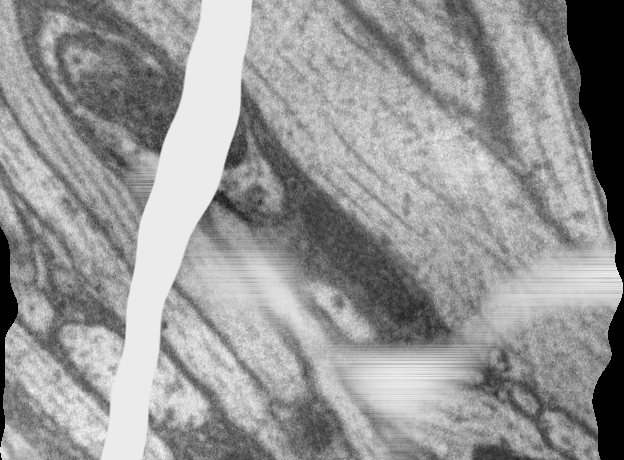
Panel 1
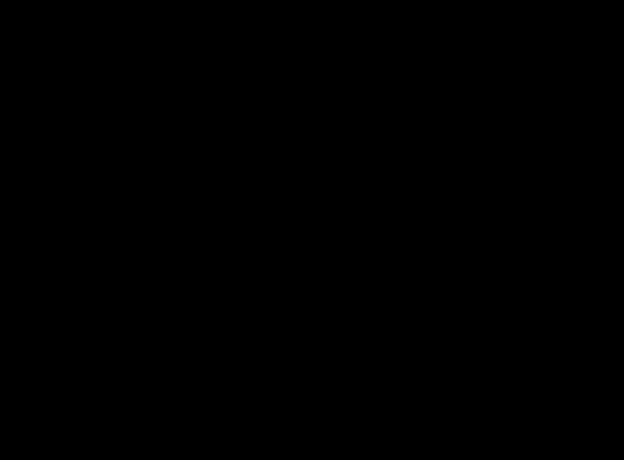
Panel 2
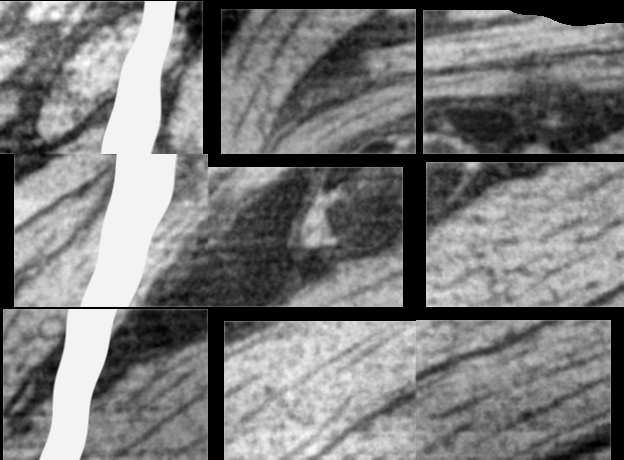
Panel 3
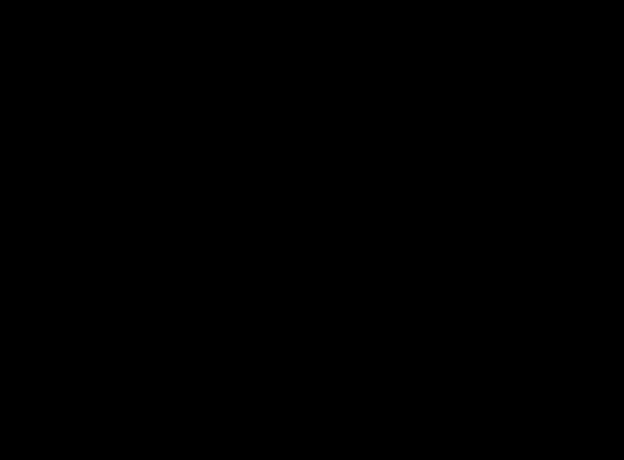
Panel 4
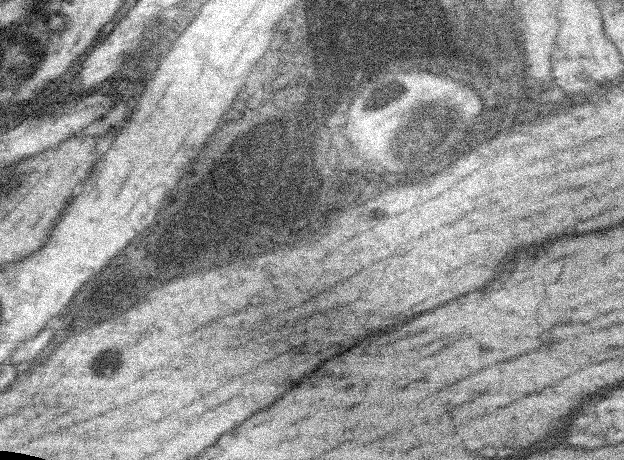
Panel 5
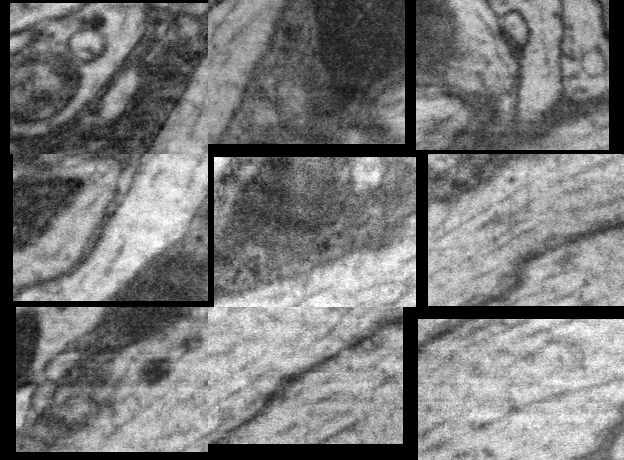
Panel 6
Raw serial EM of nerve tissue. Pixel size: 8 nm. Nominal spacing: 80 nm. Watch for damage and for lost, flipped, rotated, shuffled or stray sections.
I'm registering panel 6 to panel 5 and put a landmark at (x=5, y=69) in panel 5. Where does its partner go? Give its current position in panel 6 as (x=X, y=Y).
(x=37, y=93)

